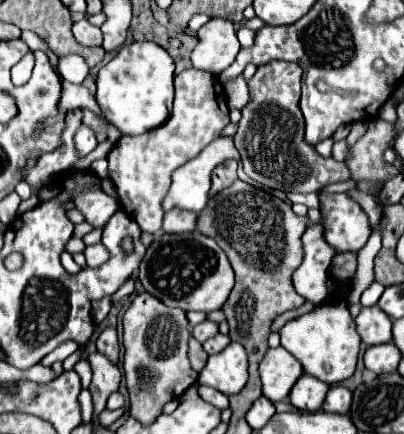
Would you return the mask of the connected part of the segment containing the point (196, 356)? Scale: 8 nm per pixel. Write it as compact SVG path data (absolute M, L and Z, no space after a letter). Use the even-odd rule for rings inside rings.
M191 337L191 339L189 339L189 363L191 363L193 371L199 373L199 371L205 367L207 357L209 357L209 355L205 355L201 343L199 343L195 337Z

